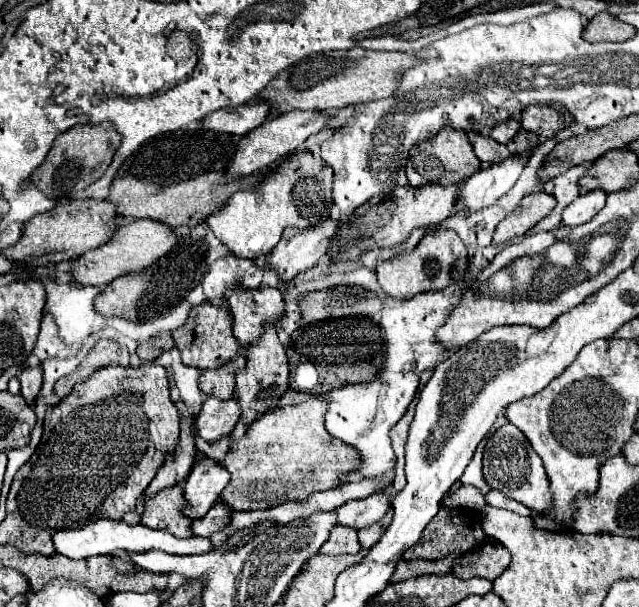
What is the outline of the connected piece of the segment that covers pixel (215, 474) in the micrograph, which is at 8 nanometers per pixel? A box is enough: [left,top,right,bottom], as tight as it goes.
[183,458,229,518]

